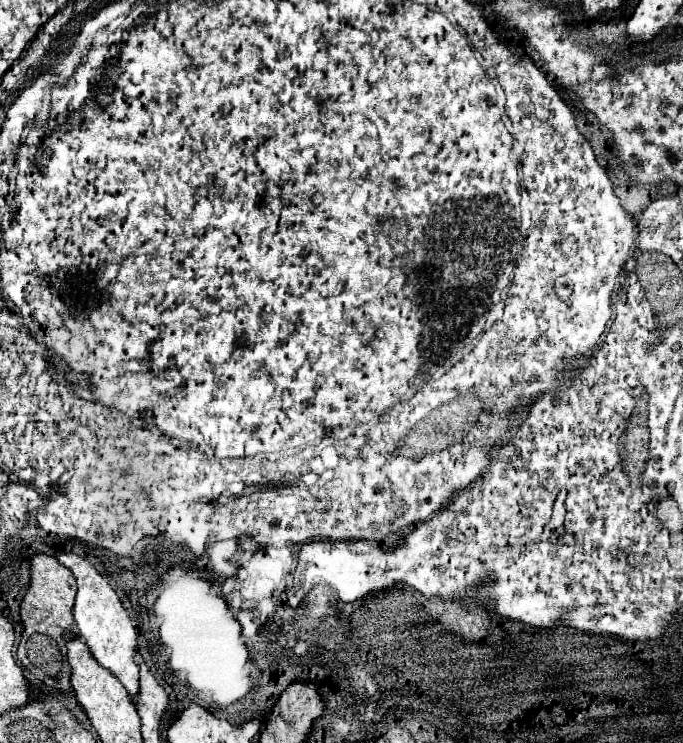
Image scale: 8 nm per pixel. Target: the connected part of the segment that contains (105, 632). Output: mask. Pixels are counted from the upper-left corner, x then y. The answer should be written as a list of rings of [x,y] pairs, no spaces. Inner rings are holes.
[[[59,554],[57,560],[63,562],[77,578],[79,592],[77,592],[77,600],[75,600],[75,608],[73,608],[75,632],[85,640],[85,644],[89,646],[95,660],[103,668],[111,670],[111,674],[125,686],[131,700],[135,702],[135,698],[139,694],[139,666],[135,664],[137,632],[133,628],[131,618],[127,616],[127,610],[123,608],[119,596],[109,586],[109,582],[85,558],[81,558],[77,554]]]

